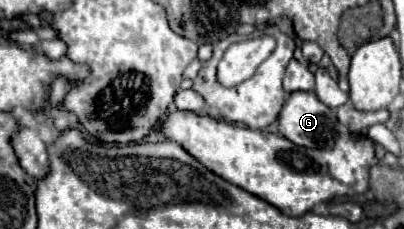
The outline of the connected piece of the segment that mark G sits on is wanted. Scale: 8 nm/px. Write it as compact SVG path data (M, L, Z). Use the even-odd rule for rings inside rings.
M293 92L279 114L279 134L305 148L331 148L337 138L337 124L335 110L325 106L313 92Z

